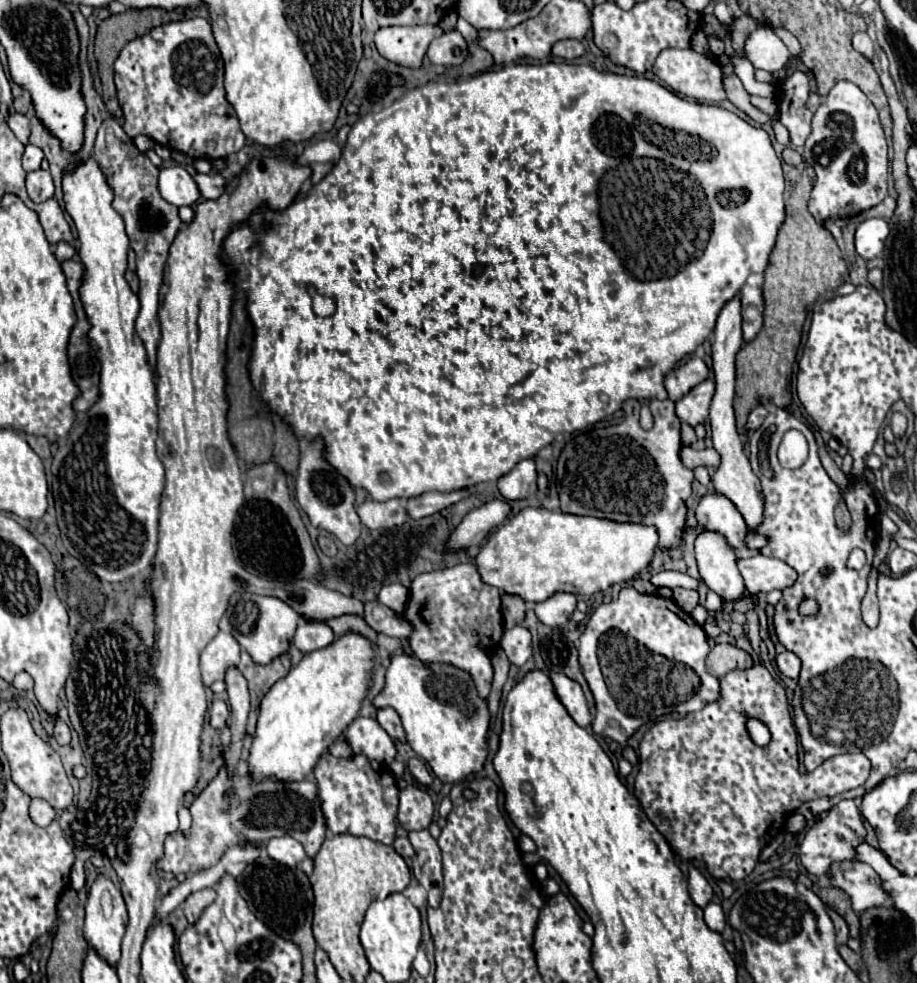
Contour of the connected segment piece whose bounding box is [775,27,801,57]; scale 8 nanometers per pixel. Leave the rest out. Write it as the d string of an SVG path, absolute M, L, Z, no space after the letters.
M779 27L779 29L775 29L775 35L781 37L781 41L787 45L787 48L793 57L797 57L797 55L801 53L801 45L799 45L799 41L797 41L797 39L787 31L787 29Z

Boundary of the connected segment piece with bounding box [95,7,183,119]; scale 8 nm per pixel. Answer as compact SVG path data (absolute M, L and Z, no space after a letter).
M149 7L149 9L127 9L123 15L111 15L109 19L101 21L99 29L97 29L97 35L95 35L95 57L99 61L99 77L101 77L101 85L103 85L103 101L109 109L109 113L115 117L115 119L121 119L123 117L123 111L119 107L119 101L117 101L117 91L115 91L115 83L113 83L113 63L115 59L119 57L119 51L129 43L133 41L135 37L139 35L145 35L151 31L151 27L157 27L157 25L163 25L165 21L181 21L183 19L183 9L175 9L175 11L165 11L165 9L157 9L157 7Z

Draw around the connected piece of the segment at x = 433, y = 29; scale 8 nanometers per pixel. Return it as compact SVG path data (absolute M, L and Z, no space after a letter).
M439 25L385 27L375 33L375 47L387 61L409 69L419 69L429 43L441 33L443 29Z

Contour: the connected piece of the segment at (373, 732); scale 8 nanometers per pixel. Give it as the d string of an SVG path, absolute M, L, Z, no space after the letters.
M357 717L347 729L347 741L353 753L363 753L369 759L385 761L387 765L395 761L397 747L389 733L371 717Z

